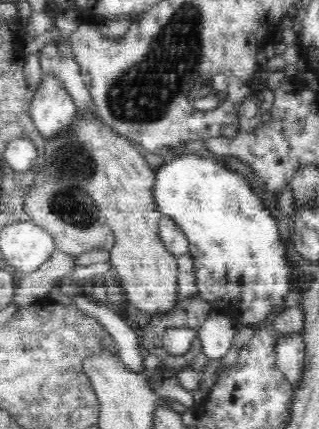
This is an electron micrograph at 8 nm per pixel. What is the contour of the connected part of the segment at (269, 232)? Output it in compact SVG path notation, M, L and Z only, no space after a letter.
M183 154L173 160L166 161L159 170L156 170L155 175L156 185L154 188L154 195L159 204L159 209L164 215L166 214L173 218L186 234L189 242L188 251L192 256L193 269L195 269L197 277L198 294L209 303L212 313L231 318L238 327L254 327L265 322L269 314L279 313L280 310L283 310L285 308L285 299L291 294L293 285L295 285L293 284L293 266L295 263L293 261L291 262L291 259L294 258L287 256L287 246L285 246L285 242L283 242L283 238L281 238L281 227L277 226L278 219L263 205L263 201L260 201L261 194L259 189L252 187L254 181L247 179L247 177L244 177L241 173L231 171L227 166L218 163L216 159L199 157L193 154Z

